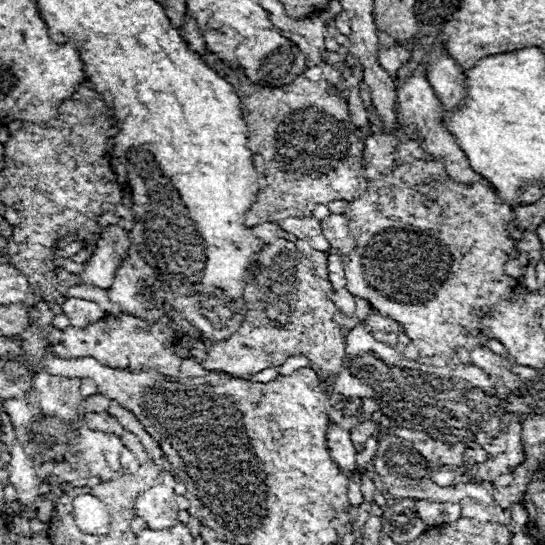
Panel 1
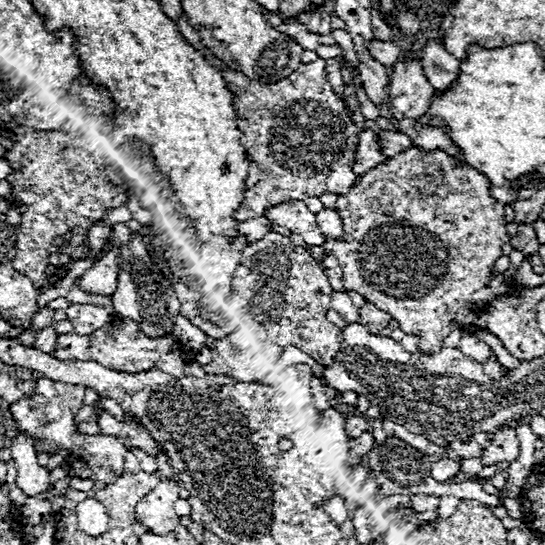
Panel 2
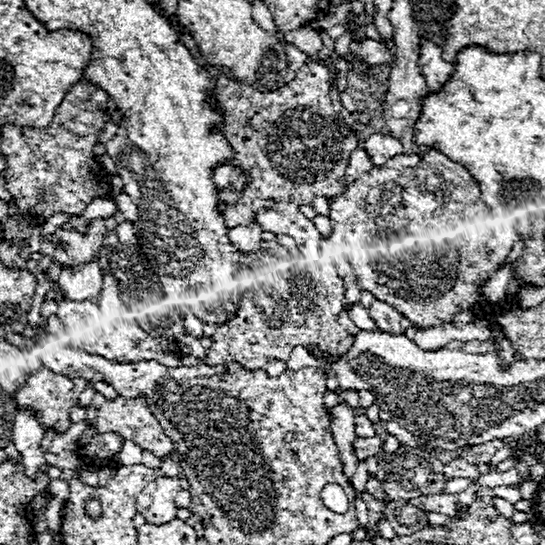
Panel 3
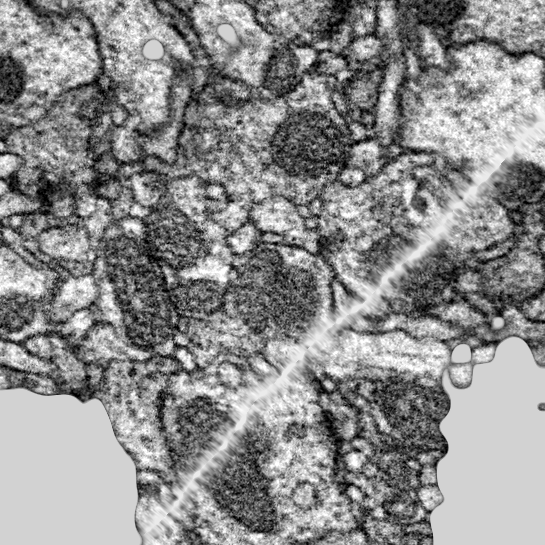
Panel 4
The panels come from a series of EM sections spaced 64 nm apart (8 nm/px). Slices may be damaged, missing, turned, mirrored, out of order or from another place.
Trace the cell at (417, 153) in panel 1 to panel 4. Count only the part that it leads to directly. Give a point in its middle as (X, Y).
(367, 155)

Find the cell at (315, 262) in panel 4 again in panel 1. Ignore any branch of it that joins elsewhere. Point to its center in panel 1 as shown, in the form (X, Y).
(289, 311)

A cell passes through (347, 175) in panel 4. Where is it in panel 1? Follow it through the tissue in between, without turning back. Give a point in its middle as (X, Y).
(380, 150)

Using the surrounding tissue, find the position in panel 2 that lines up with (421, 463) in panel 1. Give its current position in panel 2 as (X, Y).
(416, 458)

